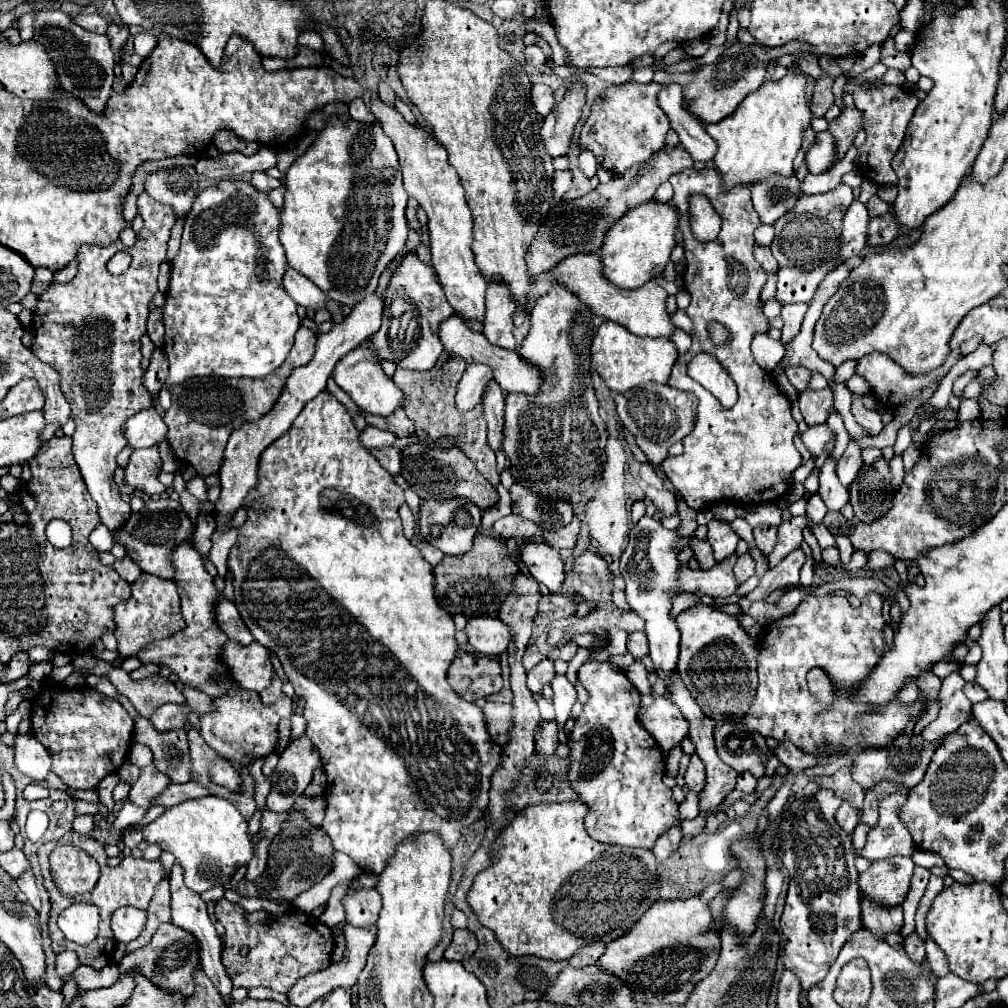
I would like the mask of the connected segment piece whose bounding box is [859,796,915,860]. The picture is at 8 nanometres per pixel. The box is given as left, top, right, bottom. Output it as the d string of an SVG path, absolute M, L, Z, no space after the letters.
M885 796L879 802L879 820L867 834L867 844L859 852L859 856L865 856L869 860L883 860L891 856L911 856L915 850L913 838L909 830L899 820L899 808L907 796L901 800L891 802L891 796Z

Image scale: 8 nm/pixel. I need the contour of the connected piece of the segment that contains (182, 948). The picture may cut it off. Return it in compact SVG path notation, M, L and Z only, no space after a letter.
M163 922L159 924L153 940L131 952L131 954L125 954L123 960L117 964L119 972L125 972L125 970L139 970L141 974L145 974L151 982L157 982L159 986L165 986L167 990L181 990L181 994L193 994L195 990L195 970L199 966L199 944L195 940L195 936L179 926L175 926L173 922Z

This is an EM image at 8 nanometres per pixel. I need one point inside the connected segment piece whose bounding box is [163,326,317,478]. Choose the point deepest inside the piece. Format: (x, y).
(205, 411)

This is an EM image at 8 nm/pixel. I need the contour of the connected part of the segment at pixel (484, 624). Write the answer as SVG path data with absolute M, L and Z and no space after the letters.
M491 616L469 618L465 634L475 652L485 656L501 656L503 652L507 652L507 646L511 642L509 626Z

